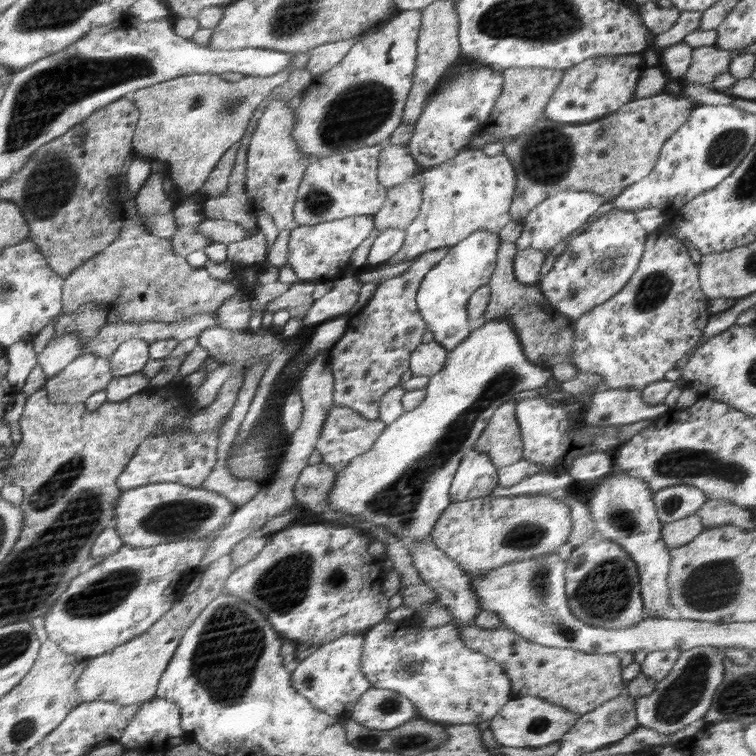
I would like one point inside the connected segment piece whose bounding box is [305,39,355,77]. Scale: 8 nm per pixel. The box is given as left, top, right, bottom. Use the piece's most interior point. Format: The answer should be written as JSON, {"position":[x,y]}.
{"position":[322,58]}

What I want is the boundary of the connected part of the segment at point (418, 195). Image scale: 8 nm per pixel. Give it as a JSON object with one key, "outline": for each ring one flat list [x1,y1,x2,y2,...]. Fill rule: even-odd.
{"outline":[[418,166,412,177,392,186,387,192,383,209,373,215,373,225,379,232,388,228,402,228,405,230,420,213,423,203,424,172,428,167]]}

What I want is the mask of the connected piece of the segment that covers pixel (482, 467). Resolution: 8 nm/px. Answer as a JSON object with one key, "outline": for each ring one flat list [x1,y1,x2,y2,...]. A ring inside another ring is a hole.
{"outline":[[471,450,458,467,448,490,452,503,490,495,498,486,496,466,484,452]]}

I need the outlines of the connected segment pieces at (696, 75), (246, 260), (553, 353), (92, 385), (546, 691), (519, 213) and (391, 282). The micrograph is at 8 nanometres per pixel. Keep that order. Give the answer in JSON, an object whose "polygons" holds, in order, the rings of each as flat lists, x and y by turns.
{"polygons":[[[697,48,692,50,691,63,684,78,702,86,710,86,712,82,728,72,733,55,718,48]],[[259,231,254,237,225,246,226,258,236,266,256,266,264,261,266,256,266,240]],[[500,241,498,266,487,284,491,288,490,306,480,320,490,321,502,317,510,321,521,338,524,355,537,367,549,368,564,362,572,363,572,351,575,346,573,320,550,305,536,284,525,285,516,280,514,268,516,254,518,254,516,243]],[[86,353,66,370,49,378,46,389,54,403,87,402,115,379,110,356]],[[452,620,450,625,460,631,460,637,468,647,486,653,503,665,505,673,515,684,513,699,537,696,551,704,568,708,577,715,584,715,612,701,625,689,620,667,621,655,617,653,587,653,578,649,541,645,504,626,494,630,477,629,474,625,458,626,456,620]],[[666,91,650,97,635,98,616,112,587,123,562,123,543,117,503,146,503,153,515,166,517,177,515,197,510,209,511,221,518,225,544,200,563,191,592,192,612,202,632,184,651,174,663,145,688,121,692,110,699,106,700,102,690,100,684,94,676,96]],[[442,247,425,252,424,255,413,260,403,274,377,283,374,295,360,309,356,320,350,320,347,332,344,332,342,339,329,350,328,358,332,375,334,375,334,405,346,405,367,417,368,420,378,419,378,406,382,395,398,385,402,373,409,370,410,354,416,350,418,345,422,344,422,336,426,332,426,324,416,306,416,294,420,282,433,267,444,260,449,250,449,247]]]}

